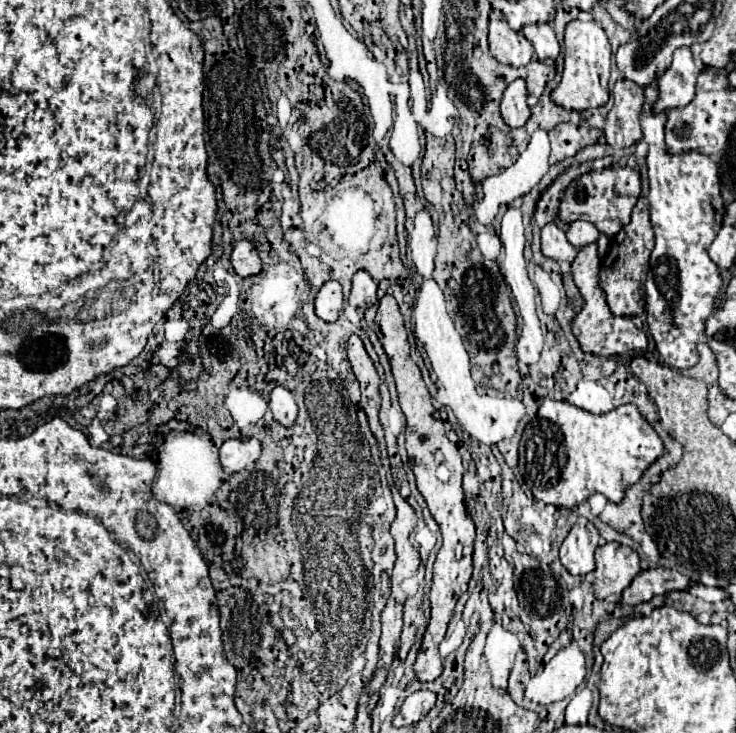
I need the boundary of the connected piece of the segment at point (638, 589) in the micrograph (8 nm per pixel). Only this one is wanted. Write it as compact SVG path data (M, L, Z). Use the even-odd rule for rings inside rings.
M648 568L638 572L632 584L622 592L622 604L638 606L642 602L652 600L658 594L666 594L672 590L684 590L690 584L690 578L678 571L668 568Z

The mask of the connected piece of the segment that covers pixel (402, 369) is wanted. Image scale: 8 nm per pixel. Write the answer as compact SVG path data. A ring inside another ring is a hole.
M384 294L380 300L380 308L376 314L376 322L380 324L382 330L382 346L390 358L392 364L392 374L398 386L398 398L400 398L400 406L406 414L406 450L410 456L410 466L412 472L416 476L418 482L418 490L424 496L432 516L436 518L436 522L440 524L442 530L442 538L444 544L438 552L438 558L434 562L434 580L430 586L430 606L432 606L432 618L428 624L428 630L424 634L424 642L422 648L418 652L416 658L416 678L420 682L430 682L436 680L444 666L442 666L442 658L438 652L438 644L442 642L444 634L446 634L446 626L452 620L454 614L454 606L460 598L460 594L464 594L468 590L468 580L472 576L472 546L474 546L474 520L468 516L466 512L466 504L464 504L464 490L462 490L462 458L458 452L458 446L452 444L444 432L444 422L436 416L436 410L432 406L432 398L430 392L422 380L420 368L416 366L416 362L410 358L410 342L408 342L408 334L404 328L404 320L402 314L398 310L398 304L394 300L394 296Z

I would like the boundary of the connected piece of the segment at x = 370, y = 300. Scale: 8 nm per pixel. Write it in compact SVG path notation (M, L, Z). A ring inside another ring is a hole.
M358 270L352 278L352 292L348 296L348 304L356 308L368 308L376 304L376 284L366 270Z

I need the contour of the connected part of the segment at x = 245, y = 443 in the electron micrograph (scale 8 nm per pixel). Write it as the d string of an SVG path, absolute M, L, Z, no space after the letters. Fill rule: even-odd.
M230 438L220 448L220 462L226 472L238 472L254 464L260 456L260 442L256 438Z

